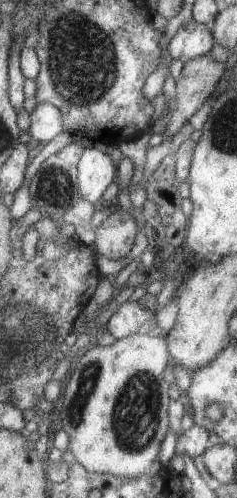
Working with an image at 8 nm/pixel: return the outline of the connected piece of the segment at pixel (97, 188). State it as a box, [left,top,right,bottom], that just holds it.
[77,147,118,206]

